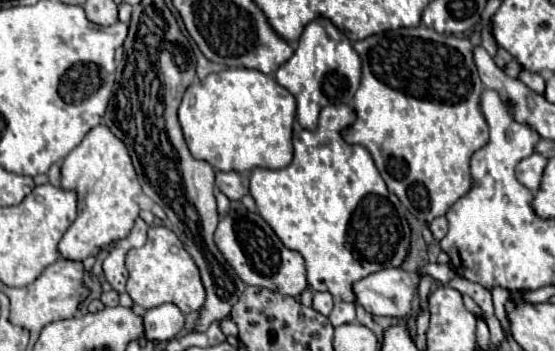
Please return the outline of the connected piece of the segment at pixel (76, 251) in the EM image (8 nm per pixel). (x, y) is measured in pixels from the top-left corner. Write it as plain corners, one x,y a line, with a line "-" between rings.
99,123
93,127
65,157
61,165
61,177
61,187
75,189
79,195
77,219
69,225
63,239
59,241
61,257
83,261
89,255
97,255
101,249
99,245
111,245
117,239
129,235
139,215
137,197
141,195
141,185
125,143
113,135
107,125

